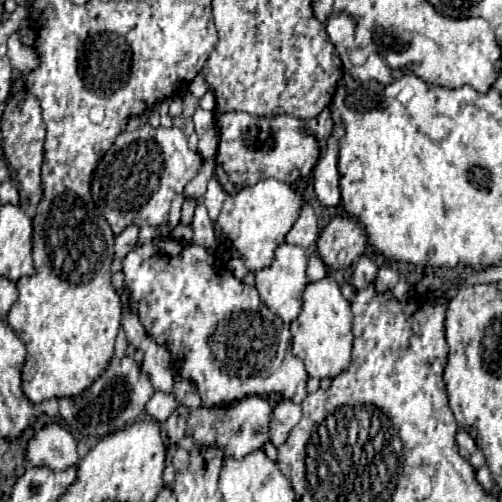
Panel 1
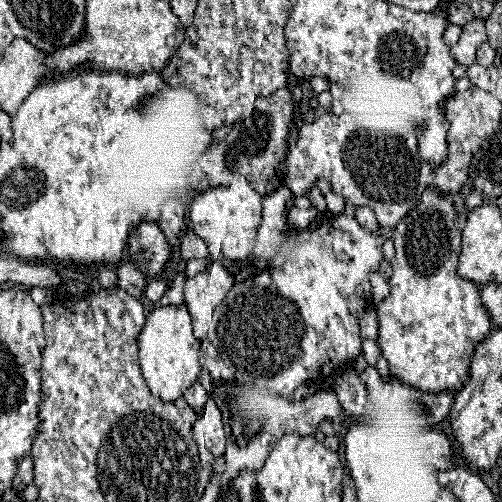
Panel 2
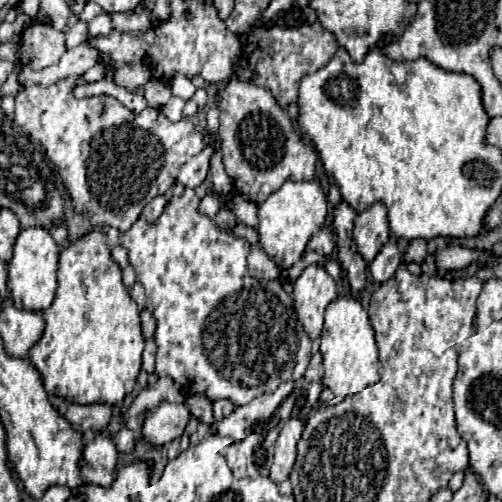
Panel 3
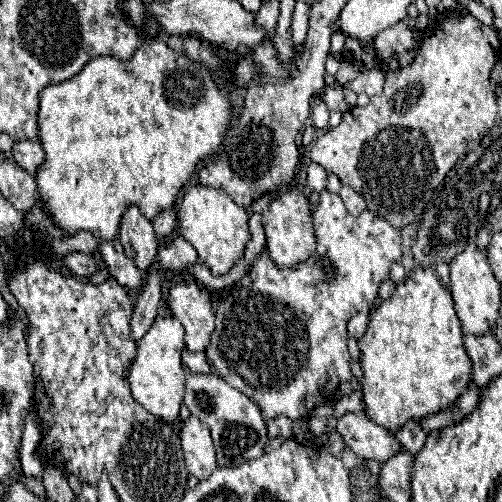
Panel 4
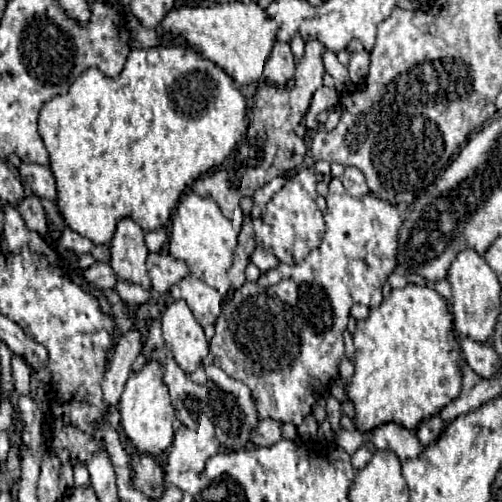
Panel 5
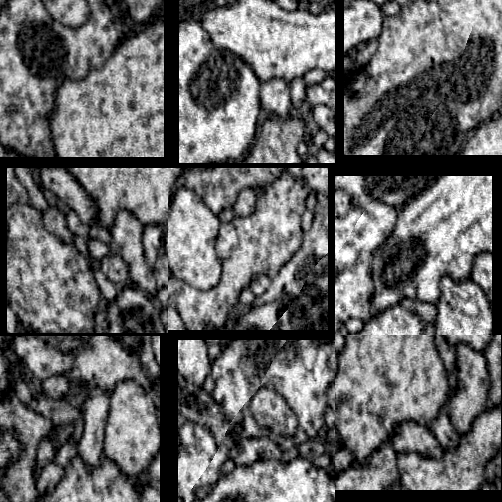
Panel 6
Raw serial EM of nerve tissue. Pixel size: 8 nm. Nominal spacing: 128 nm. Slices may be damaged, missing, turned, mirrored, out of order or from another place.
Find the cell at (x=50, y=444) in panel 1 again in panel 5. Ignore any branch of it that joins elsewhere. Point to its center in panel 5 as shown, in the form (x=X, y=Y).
(x=381, y=498)

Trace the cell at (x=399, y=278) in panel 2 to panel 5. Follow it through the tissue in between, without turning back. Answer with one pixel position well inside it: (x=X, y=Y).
(x=408, y=367)

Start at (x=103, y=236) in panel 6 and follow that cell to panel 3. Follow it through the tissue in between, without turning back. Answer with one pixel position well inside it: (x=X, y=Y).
(x=498, y=130)

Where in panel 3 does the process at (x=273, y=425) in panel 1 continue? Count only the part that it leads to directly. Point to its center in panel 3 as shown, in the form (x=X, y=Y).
(x=284, y=448)

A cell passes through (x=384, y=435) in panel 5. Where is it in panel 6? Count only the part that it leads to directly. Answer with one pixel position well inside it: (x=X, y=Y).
(x=408, y=437)

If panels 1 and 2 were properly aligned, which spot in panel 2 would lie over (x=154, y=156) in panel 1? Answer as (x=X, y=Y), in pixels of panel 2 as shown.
(x=348, y=146)

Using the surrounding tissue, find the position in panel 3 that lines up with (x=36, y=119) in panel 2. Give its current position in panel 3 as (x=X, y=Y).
(x=475, y=104)

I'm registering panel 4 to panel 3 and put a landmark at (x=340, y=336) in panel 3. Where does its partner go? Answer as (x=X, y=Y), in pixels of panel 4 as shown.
(x=172, y=341)

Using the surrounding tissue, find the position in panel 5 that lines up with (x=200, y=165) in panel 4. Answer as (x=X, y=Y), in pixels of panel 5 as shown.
(x=197, y=175)

